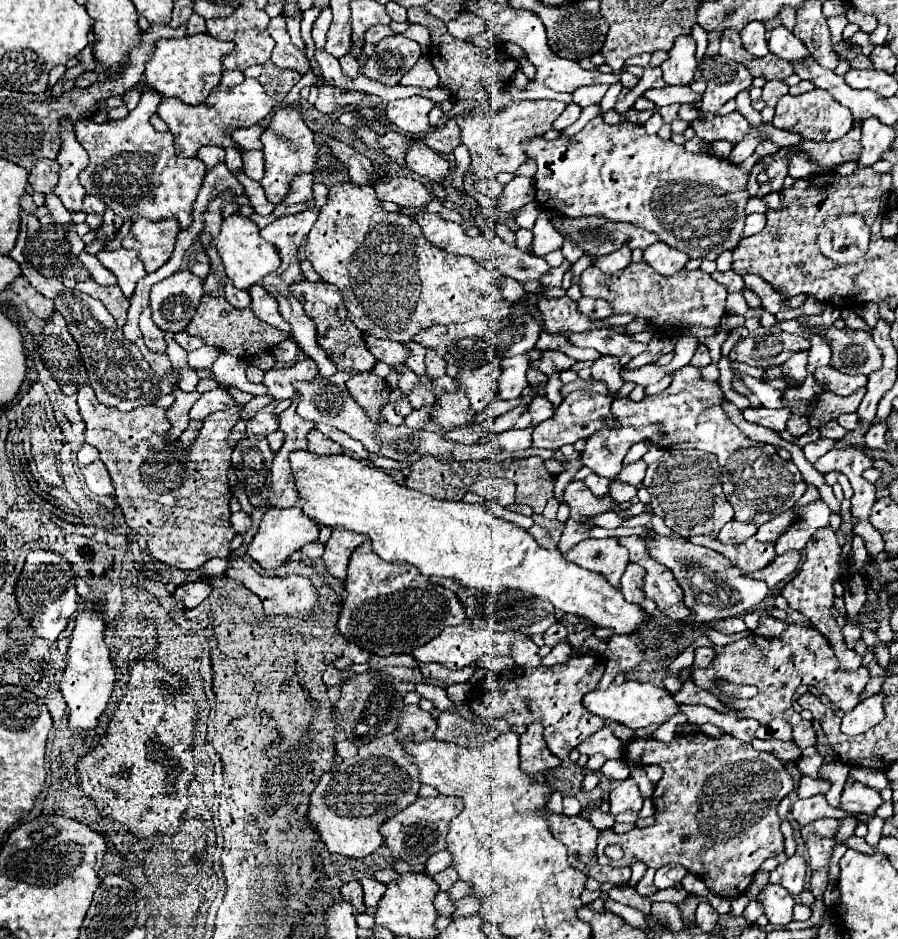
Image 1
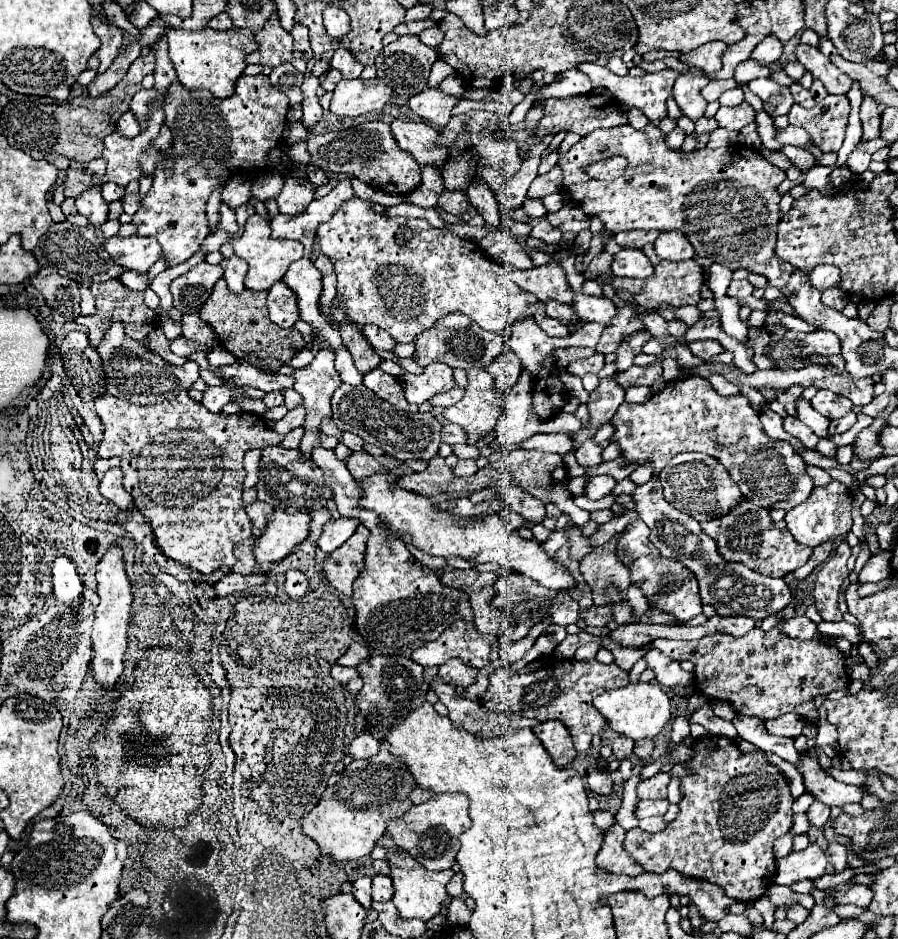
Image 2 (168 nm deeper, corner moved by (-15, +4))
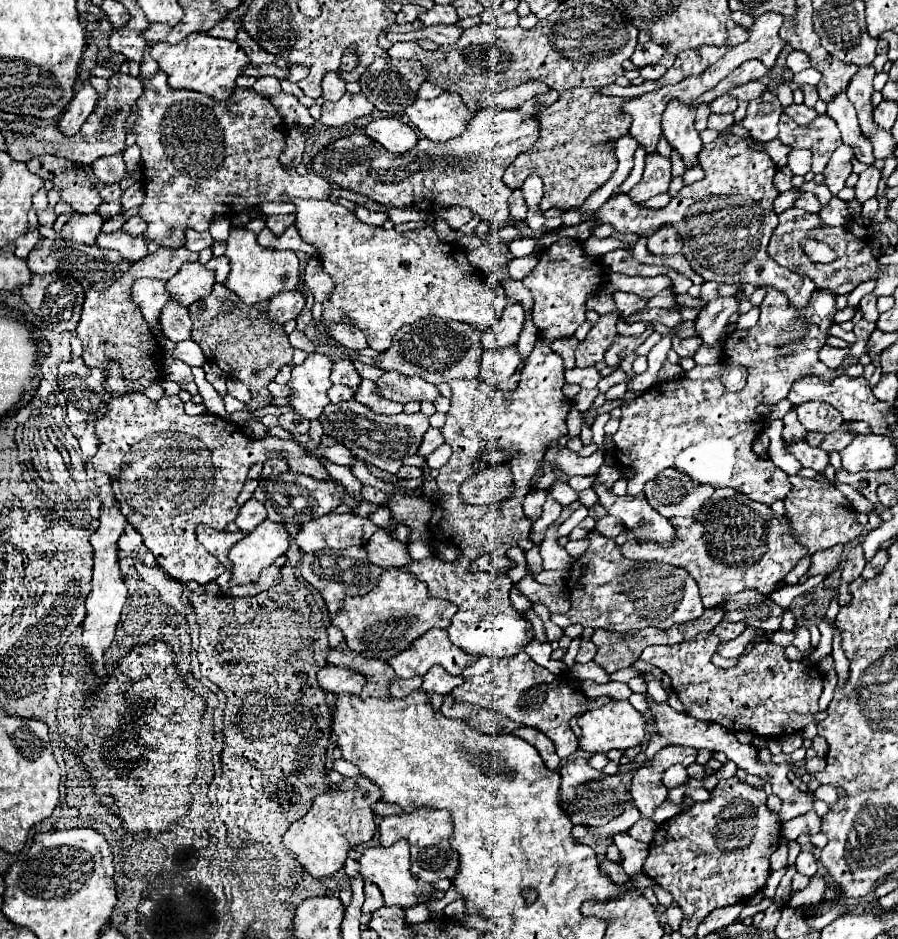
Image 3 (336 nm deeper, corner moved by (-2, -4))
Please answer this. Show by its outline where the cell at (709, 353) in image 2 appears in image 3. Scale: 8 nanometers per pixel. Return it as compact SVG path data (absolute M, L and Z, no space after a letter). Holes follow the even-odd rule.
M673 336L673 350L681 356L681 358L685 358L685 356L693 356L695 354L695 350L701 346L701 342L699 342L699 338L683 338L683 340L679 340L679 336Z

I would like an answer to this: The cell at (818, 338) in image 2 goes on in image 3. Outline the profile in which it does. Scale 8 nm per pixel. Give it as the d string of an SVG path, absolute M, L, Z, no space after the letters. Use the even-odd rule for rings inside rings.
M823 346L821 352L819 352L819 358L823 364L827 364L831 370L843 366L845 358L849 356L849 348L845 350L839 350L839 348L833 348L833 346Z

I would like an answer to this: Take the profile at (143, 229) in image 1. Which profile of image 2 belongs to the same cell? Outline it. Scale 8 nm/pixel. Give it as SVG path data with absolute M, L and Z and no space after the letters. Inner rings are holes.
M264 74L240 76L236 92L226 100L214 98L208 90L188 90L178 82L170 86L164 100L164 122L172 128L172 150L168 152L172 154L174 164L156 168L152 188L140 202L140 208L132 218L132 224L136 226L136 236L152 236L158 240L166 266L176 266L188 260L210 234L206 220L206 202L216 186L226 184L228 176L232 176L236 170L246 170L248 166L254 166L254 170L266 170L268 152L280 144L280 134L286 126L288 106L288 98L278 92Z

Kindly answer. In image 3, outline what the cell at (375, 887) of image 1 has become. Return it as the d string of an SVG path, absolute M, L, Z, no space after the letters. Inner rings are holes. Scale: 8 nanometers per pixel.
M365 882L365 902L363 902L363 912L375 912L383 906L383 896L381 890L377 886L373 886L373 882Z

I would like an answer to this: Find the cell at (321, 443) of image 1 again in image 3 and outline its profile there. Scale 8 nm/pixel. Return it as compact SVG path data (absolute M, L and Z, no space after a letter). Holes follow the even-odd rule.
M363 486L363 498L371 504L377 504L377 506L383 506L383 502L387 502L387 494L383 494L381 490L377 488L371 488L371 486Z

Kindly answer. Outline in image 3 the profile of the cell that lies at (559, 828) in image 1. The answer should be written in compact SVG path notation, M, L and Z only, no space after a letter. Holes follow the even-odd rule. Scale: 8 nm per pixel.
M605 860L605 862L601 862L601 872L605 872L607 874L607 878L611 880L611 882L617 882L617 884L623 884L623 882L627 882L627 874L625 874L625 870L621 868L621 864L619 862L611 862L611 860Z

